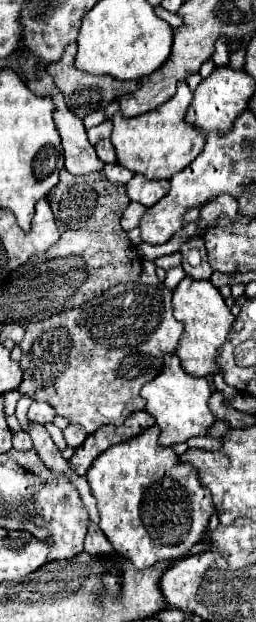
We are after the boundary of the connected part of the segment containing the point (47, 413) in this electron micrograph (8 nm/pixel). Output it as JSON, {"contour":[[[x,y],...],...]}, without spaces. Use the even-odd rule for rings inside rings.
{"contour":[[[33,402],[29,412],[27,412],[27,416],[29,416],[31,422],[43,424],[43,422],[51,422],[55,418],[55,410],[45,402]]]}

